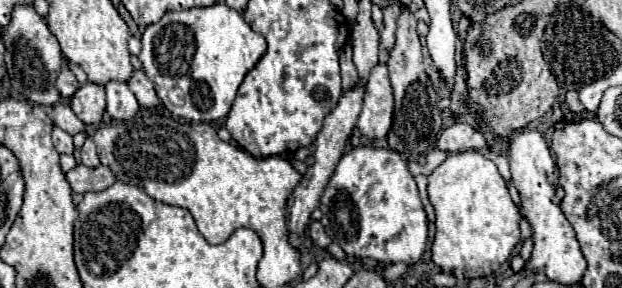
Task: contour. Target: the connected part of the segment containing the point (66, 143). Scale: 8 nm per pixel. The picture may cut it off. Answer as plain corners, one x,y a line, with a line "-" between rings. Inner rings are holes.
53,128
53,144
59,154
73,154
73,138
61,128

